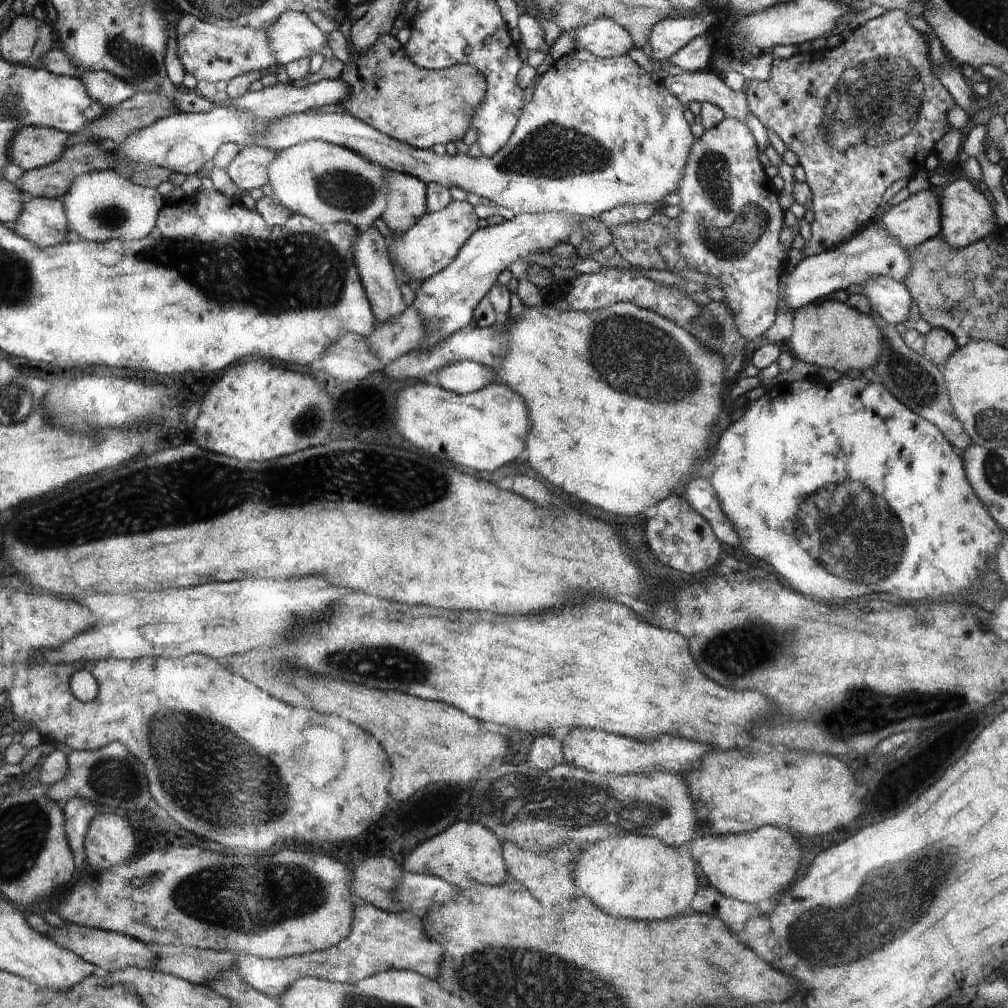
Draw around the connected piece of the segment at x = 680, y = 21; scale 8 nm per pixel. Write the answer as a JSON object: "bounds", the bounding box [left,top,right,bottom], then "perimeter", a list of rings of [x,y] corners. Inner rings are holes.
{"bounds":[649,17,712,61],"perimeter":[[[692,17],[664,18],[650,32],[649,43],[652,57],[668,61],[672,54],[677,54],[684,46],[702,35],[707,35],[712,28],[702,19]]]}

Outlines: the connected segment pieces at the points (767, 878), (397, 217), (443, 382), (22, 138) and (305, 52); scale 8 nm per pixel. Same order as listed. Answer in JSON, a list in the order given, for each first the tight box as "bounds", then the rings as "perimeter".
[{"bounds":[689,825,802,905],"perimeter":[[[764,825],[748,833],[704,834],[695,839],[689,849],[693,850],[693,857],[698,859],[708,884],[728,898],[755,905],[762,900],[778,901],[776,896],[780,898],[794,884],[802,860],[802,850],[796,842],[798,837],[772,825]]]},{"bounds":[382,169,428,233],"perimeter":[[[389,169],[386,170],[386,182],[388,182],[389,192],[387,193],[387,209],[382,219],[392,232],[406,233],[428,212],[428,186],[413,175]]]},{"bounds":[433,361,498,395],"perimeter":[[[474,361],[449,364],[439,370],[433,380],[446,390],[459,395],[470,394],[498,382],[497,374],[490,367]]]},{"bounds":[12,126,69,170],"perimeter":[[[24,126],[18,130],[12,145],[12,162],[22,170],[38,169],[57,162],[68,148],[69,135],[45,127]]]},{"bounds":[266,10,329,67],"perimeter":[[[286,10],[266,34],[276,65],[284,67],[314,54],[324,54],[329,47],[328,35],[310,22],[305,13],[294,10]]]}]

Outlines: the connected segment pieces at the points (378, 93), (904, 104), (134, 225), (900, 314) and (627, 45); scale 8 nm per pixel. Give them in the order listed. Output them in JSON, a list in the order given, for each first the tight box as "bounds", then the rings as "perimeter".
[{"bounds":[340,36,486,150],"perimeter":[[[378,36],[374,44],[370,44],[364,52],[358,52],[352,46],[354,42],[348,41],[347,44],[350,60],[344,64],[344,70],[340,75],[340,80],[350,86],[348,98],[341,103],[345,106],[346,113],[412,148],[428,150],[434,148],[434,144],[446,145],[449,142],[463,140],[468,128],[471,127],[472,114],[482,105],[482,98],[485,98],[486,93],[486,79],[476,68],[462,64],[442,70],[418,67],[406,56],[402,44],[392,36]]]},{"bounds":[744,9,955,257],"perimeter":[[[890,9],[879,18],[868,20],[866,24],[854,29],[852,35],[844,39],[837,48],[824,48],[820,51],[811,50],[804,53],[798,51],[787,60],[776,58],[771,66],[770,79],[766,81],[750,80],[750,86],[746,88],[744,94],[751,114],[759,118],[759,122],[764,127],[780,137],[780,140],[786,145],[787,151],[791,151],[796,156],[799,165],[805,171],[805,183],[811,190],[814,211],[814,220],[811,223],[812,235],[809,242],[806,242],[803,247],[804,256],[809,257],[837,247],[868,226],[873,221],[873,217],[881,211],[882,196],[884,196],[886,188],[901,178],[911,178],[911,175],[924,168],[926,158],[934,152],[937,142],[950,130],[946,116],[955,101],[950,92],[940,84],[936,74],[932,72],[927,38],[910,25],[907,15],[901,9]]]},{"bounds":[59,169,162,241],"perimeter":[[[114,169],[92,170],[74,178],[70,190],[59,198],[66,206],[70,230],[75,230],[84,241],[140,240],[152,232],[154,214],[159,217],[162,197],[155,188],[144,188],[129,179],[120,178]]]},{"bounds":[865,277,912,326],"perimeter":[[[876,277],[865,285],[865,297],[870,306],[888,324],[897,326],[908,321],[912,296],[902,281],[890,277]]]},{"bounds":[570,18,634,58],"perimeter":[[[596,18],[592,24],[578,26],[570,32],[578,50],[588,50],[600,58],[622,57],[634,47],[630,34],[610,18]]]}]

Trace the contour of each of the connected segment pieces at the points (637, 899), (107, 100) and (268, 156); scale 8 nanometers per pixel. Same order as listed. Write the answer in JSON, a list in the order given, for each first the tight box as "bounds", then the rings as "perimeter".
[{"bounds":[573,834,698,920],"perimeter":[[[634,834],[610,836],[594,846],[586,846],[573,866],[578,876],[580,894],[594,898],[606,914],[632,920],[662,920],[682,914],[698,890],[696,864],[686,854],[682,858],[661,838],[646,838]]]},{"bounds":[79,71,135,109],"perimeter":[[[84,71],[79,77],[86,87],[86,94],[107,109],[129,101],[135,94],[133,86],[126,84],[121,78],[116,78],[110,72]]]},{"bounds":[225,145,277,193],"perimeter":[[[259,145],[240,149],[225,171],[239,188],[248,193],[268,183],[266,170],[276,154],[277,152]]]}]

